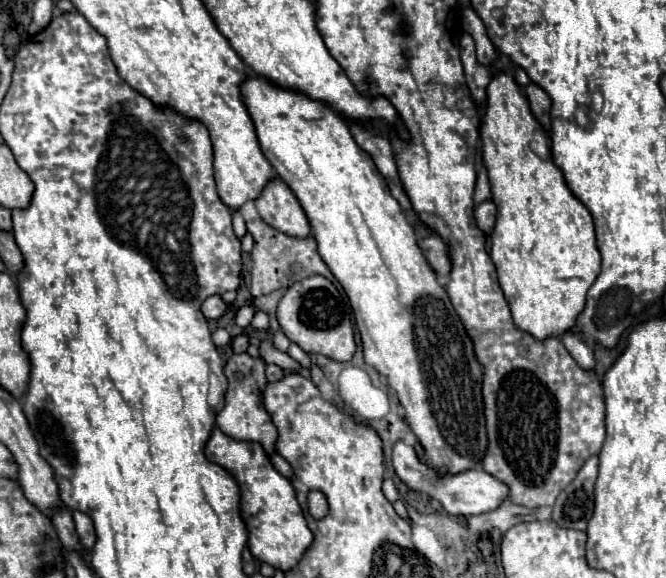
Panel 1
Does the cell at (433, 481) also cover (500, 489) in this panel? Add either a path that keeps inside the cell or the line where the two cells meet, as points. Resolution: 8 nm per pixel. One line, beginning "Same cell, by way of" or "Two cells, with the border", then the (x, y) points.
Same cell, by way of (464, 488)

